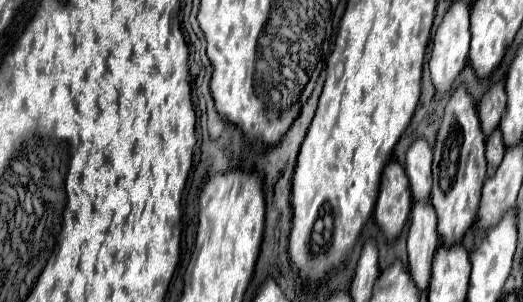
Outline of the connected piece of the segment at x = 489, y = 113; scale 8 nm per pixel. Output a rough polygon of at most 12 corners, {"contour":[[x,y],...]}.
{"contour":[[496,82],[482,98],[478,116],[482,132],[498,128],[506,108],[504,82]]}

